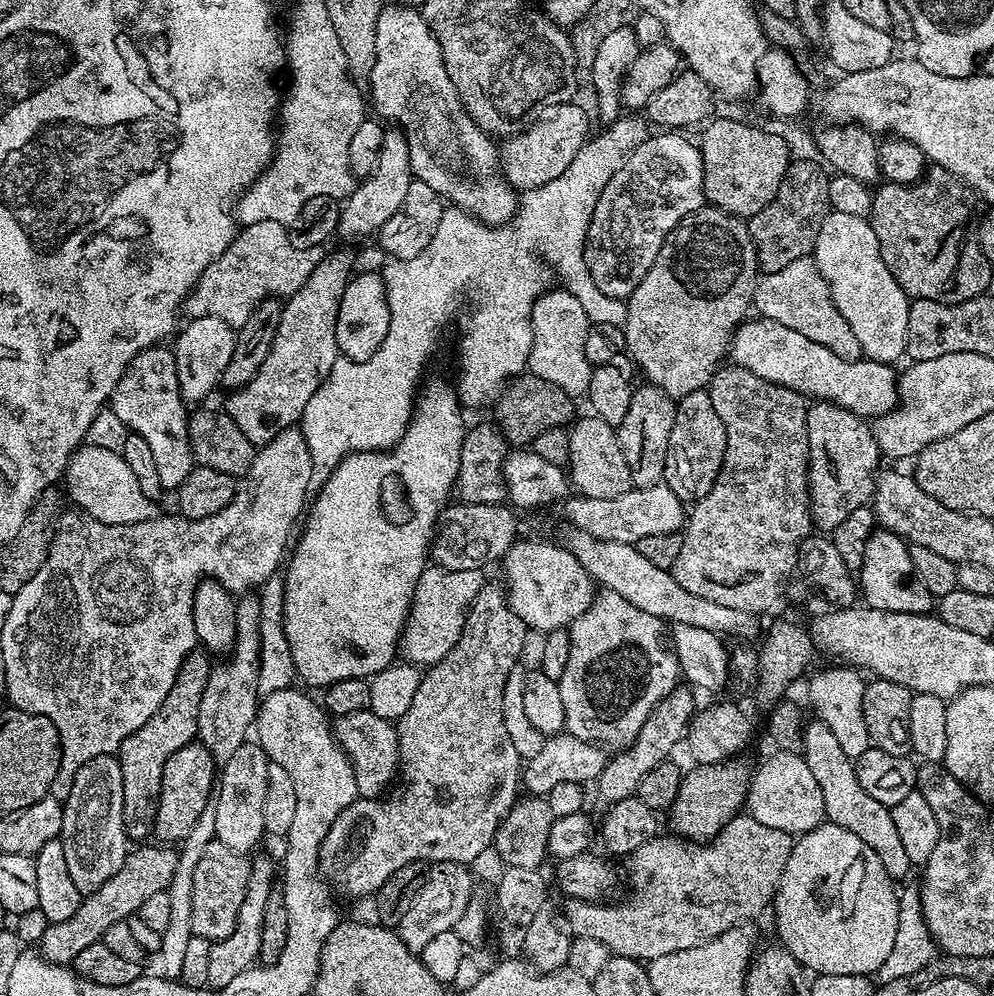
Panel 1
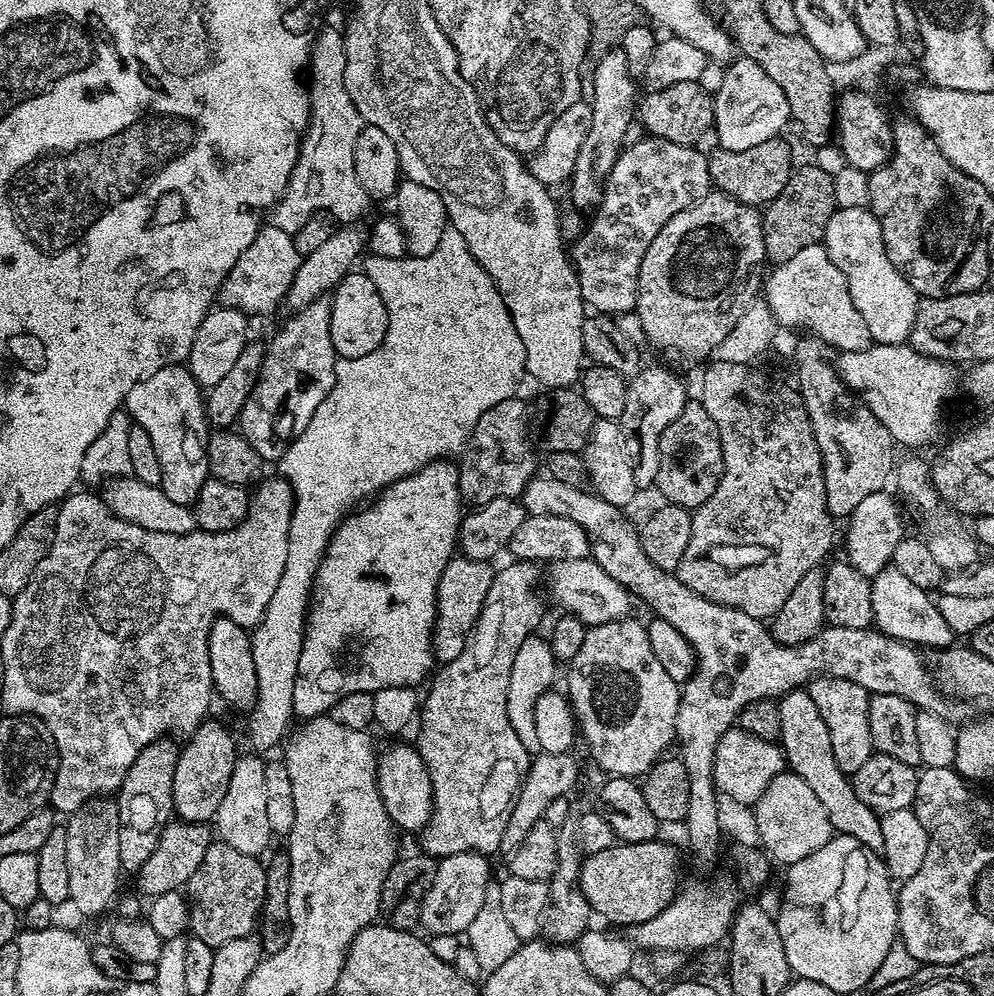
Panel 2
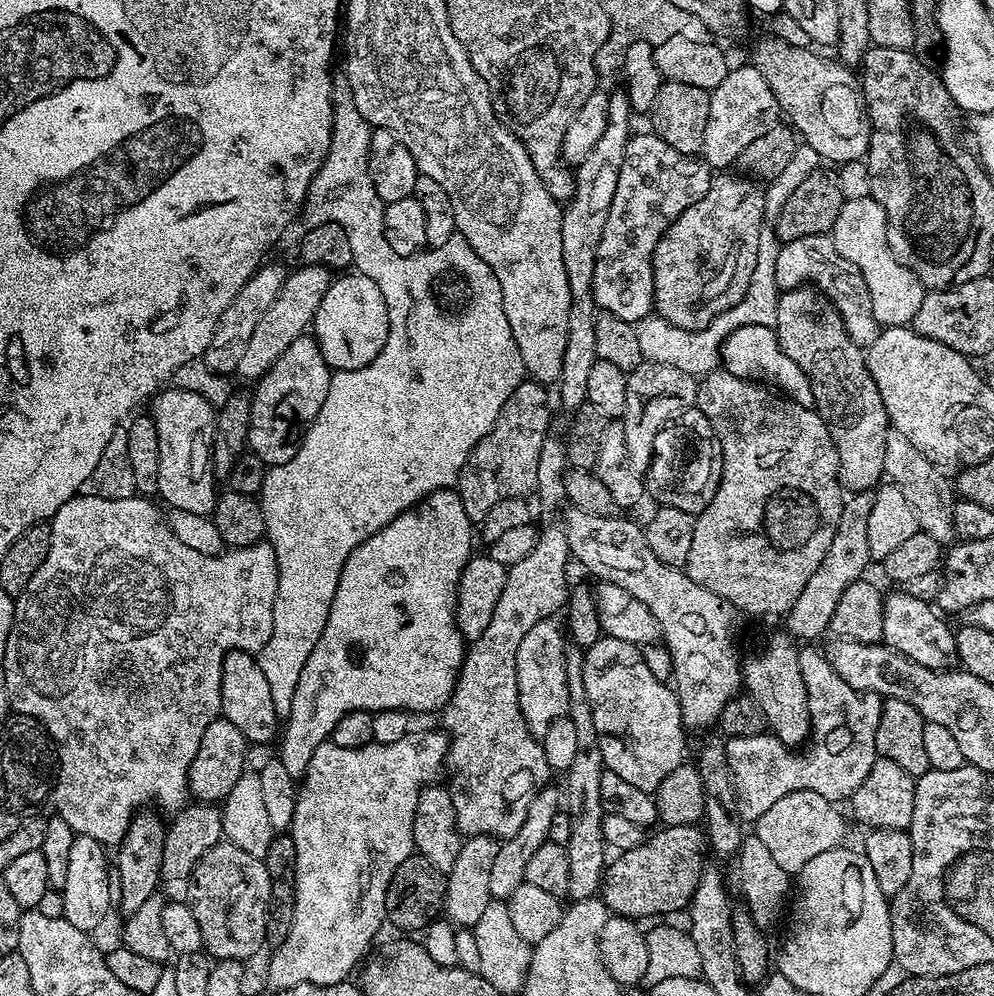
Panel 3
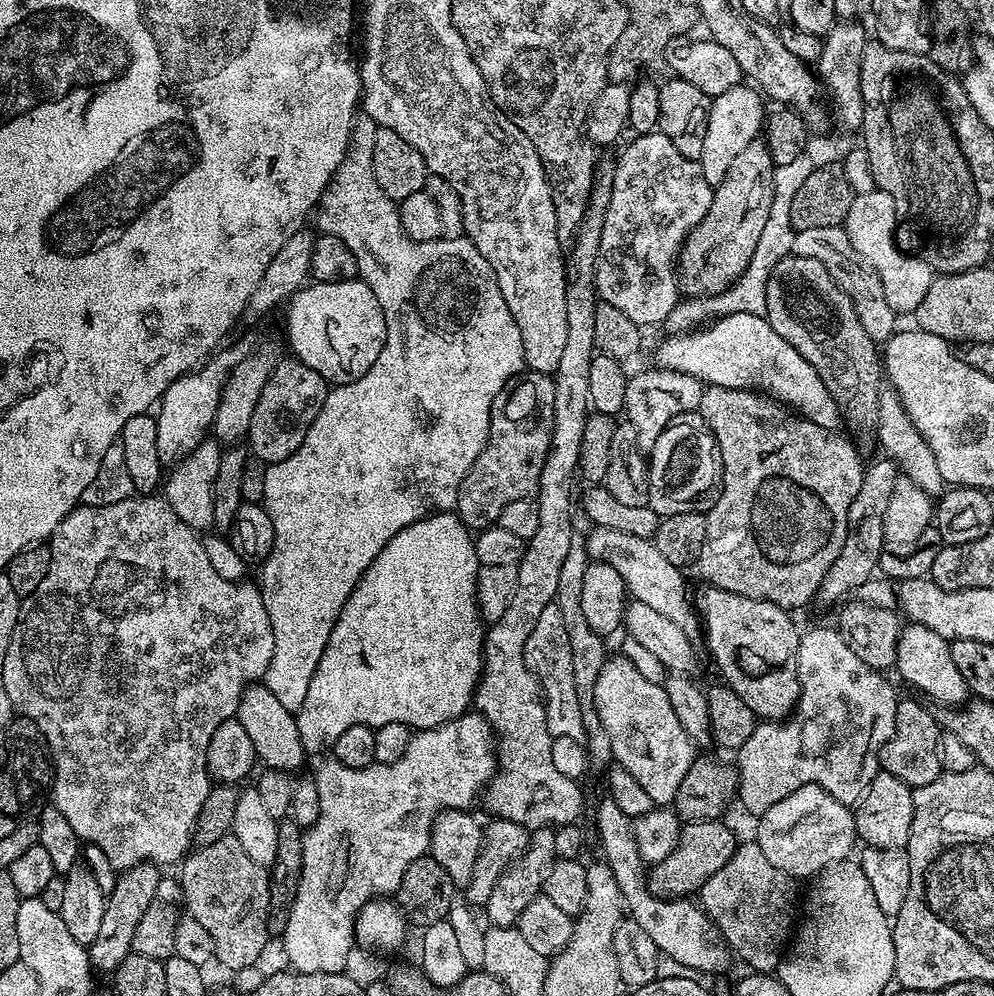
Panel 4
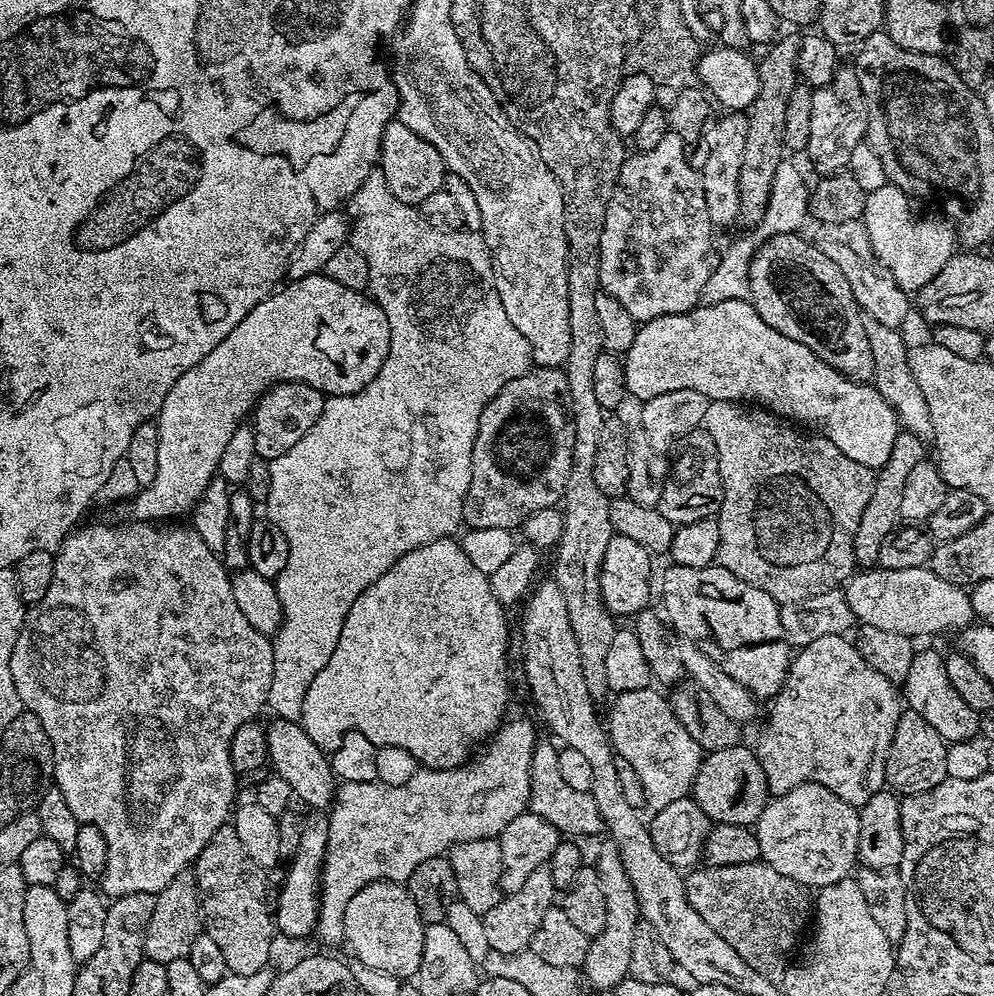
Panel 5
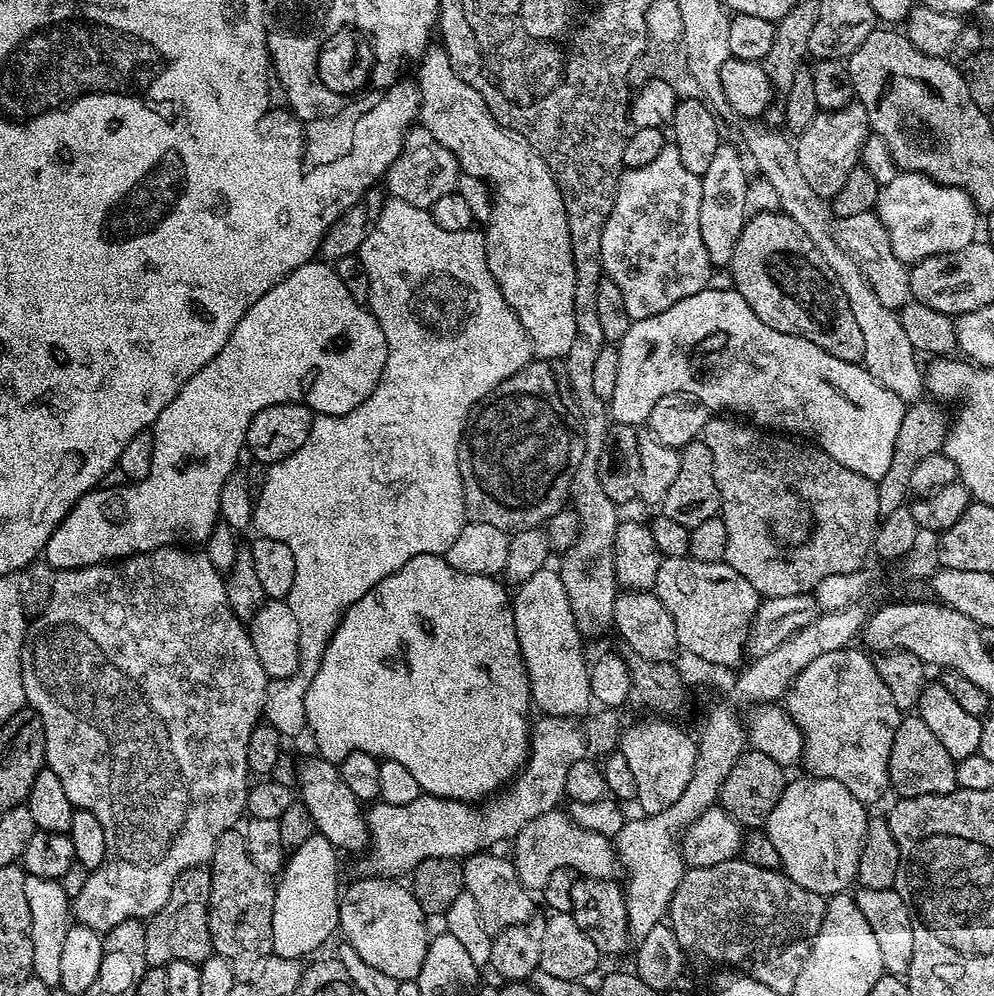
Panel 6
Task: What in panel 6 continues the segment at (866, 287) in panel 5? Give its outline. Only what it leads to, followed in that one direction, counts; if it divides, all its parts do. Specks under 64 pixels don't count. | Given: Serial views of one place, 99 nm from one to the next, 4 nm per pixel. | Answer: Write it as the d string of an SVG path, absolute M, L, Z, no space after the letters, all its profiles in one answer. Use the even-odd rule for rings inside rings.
M875 211L837 219L834 224L834 235L836 241L852 255L854 262L858 262L858 266L862 270L862 274L866 274L870 286L874 286L874 294L878 294L882 306L899 310L912 300L910 278L908 277L909 265L903 264L898 258L898 254L894 254L894 246L890 244L890 234Z

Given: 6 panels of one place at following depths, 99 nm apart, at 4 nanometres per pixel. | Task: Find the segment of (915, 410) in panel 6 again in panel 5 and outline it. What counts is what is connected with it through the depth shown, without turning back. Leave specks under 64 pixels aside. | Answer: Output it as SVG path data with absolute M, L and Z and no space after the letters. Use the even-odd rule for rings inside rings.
M903 430L897 431L894 438L894 446L890 450L890 458L876 472L874 492L870 494L870 502L866 502L866 510L862 510L862 518L858 522L858 530L854 534L854 554L857 565L876 566L879 565L879 552L882 551L882 542L886 534L897 527L900 520L900 507L902 506L902 489L906 486L906 478L918 462L926 458L925 441L914 438L914 434Z

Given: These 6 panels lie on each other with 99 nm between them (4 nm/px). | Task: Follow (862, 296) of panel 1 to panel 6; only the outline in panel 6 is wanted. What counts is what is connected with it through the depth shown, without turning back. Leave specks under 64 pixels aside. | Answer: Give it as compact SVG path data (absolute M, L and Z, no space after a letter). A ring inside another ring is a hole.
M897 171L894 182L882 185L874 211L890 234L894 254L909 266L931 256L962 250L978 236L978 209L967 192L934 182L917 172Z

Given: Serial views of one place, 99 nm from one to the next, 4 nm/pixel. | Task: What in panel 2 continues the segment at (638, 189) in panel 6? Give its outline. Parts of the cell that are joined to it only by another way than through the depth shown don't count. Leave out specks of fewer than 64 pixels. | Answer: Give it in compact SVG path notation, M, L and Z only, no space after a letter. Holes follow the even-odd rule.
M641 138L636 144L627 145L621 151L608 179L604 181L604 199L595 209L592 222L575 237L570 248L570 259L576 270L578 286L582 290L585 305L593 313L607 314L613 318L622 312L631 312L636 307L636 283L642 258L650 242L658 235L658 230L691 204L696 204L710 191L708 179L708 156L699 152L699 147L666 142L655 138Z

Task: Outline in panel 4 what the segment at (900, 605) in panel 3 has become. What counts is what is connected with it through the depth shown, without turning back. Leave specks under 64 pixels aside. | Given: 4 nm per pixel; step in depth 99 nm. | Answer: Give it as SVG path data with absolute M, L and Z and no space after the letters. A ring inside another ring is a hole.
M908 622L901 627L894 668L900 671L901 678L910 687L921 692L921 697L929 696L933 705L960 706L969 699L966 682L962 682L962 674L958 674L958 666L954 666L954 658L950 658L949 641L944 640L942 634L934 634L934 630L926 626Z

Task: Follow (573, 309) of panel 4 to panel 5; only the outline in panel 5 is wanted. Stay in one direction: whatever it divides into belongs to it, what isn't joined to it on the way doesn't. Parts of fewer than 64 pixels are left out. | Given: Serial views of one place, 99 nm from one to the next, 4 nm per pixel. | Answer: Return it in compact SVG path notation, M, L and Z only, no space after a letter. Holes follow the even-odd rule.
M537 743L532 750L532 785L528 806L538 818L546 818L550 826L560 831L564 838L581 838L580 836L596 836L604 832L602 814L598 814L598 805L594 803L591 792L573 790L562 779L558 770L558 748L555 743Z

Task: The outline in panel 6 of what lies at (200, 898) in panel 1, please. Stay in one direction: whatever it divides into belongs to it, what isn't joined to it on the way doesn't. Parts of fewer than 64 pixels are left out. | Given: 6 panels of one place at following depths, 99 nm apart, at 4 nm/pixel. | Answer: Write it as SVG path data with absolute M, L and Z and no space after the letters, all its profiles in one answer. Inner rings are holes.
M240 830L227 832L218 838L210 867L212 889L208 903L208 925L212 946L215 955L226 958L237 973L244 974L259 966L267 956L273 955L271 919L274 918L277 885L269 873L254 866L254 858L250 858L244 833Z

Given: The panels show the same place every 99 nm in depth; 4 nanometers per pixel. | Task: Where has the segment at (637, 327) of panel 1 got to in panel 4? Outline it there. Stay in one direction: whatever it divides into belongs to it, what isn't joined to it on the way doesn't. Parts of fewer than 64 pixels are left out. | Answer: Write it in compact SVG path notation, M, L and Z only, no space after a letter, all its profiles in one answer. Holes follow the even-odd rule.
M757 138L730 162L722 183L715 185L710 210L684 239L680 248L678 275L685 297L713 296L724 292L742 274L762 238L772 205L774 165L767 143Z

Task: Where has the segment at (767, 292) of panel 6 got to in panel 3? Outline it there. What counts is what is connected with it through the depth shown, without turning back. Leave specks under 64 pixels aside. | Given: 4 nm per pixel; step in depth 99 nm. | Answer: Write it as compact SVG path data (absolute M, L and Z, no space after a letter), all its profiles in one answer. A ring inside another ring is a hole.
M812 286L781 291L774 331L782 350L810 378L814 407L838 450L841 488L849 493L875 489L884 476L890 425L882 394L878 394L878 386L874 386L868 369L865 349L846 334L846 326L827 295Z

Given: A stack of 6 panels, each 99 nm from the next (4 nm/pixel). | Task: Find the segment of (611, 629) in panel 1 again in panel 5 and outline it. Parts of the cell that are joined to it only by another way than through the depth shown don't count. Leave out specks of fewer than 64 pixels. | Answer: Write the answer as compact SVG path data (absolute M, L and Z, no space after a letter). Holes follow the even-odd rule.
M651 686L619 693L615 697L616 701L613 702L608 716L606 712L606 731L616 755L626 758L626 762L630 762L630 766L634 766L638 778L642 778L647 803L649 805L652 803L652 806L656 808L664 808L670 802L678 802L691 793L692 783L700 769L702 750L698 746L698 742L694 742L694 738L690 738L690 734L686 734L686 726L682 726L682 722L678 722L669 697L665 693L663 696L662 693L655 692L655 690L660 691Z

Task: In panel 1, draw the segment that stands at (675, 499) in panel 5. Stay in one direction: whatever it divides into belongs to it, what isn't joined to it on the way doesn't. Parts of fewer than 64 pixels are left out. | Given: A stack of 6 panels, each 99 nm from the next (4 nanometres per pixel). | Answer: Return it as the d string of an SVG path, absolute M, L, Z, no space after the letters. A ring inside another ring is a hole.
M699 388L679 397L674 414L674 426L670 430L668 467L664 469L664 480L668 487L685 502L710 494L724 464L725 454L726 426L722 426L722 418L718 418L718 410L714 410L710 394Z

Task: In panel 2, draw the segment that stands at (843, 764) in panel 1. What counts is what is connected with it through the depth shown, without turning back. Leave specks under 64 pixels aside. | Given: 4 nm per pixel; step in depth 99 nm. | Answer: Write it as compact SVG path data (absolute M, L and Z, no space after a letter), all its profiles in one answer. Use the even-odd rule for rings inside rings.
M796 688L779 697L780 739L778 741L791 771L798 773L810 790L818 797L818 802L826 809L833 833L842 836L856 836L868 848L883 849L880 816L852 788L849 773L843 772L834 758L834 746L830 742L830 730L822 710L814 706L814 698L804 688Z

